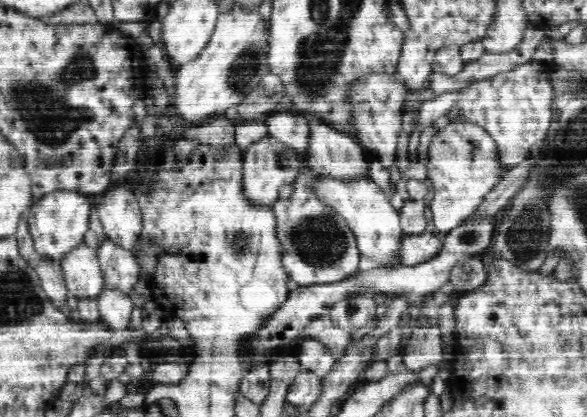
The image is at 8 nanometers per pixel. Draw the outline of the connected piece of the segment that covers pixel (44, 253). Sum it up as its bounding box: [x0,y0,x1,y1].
[27,192,92,261]

